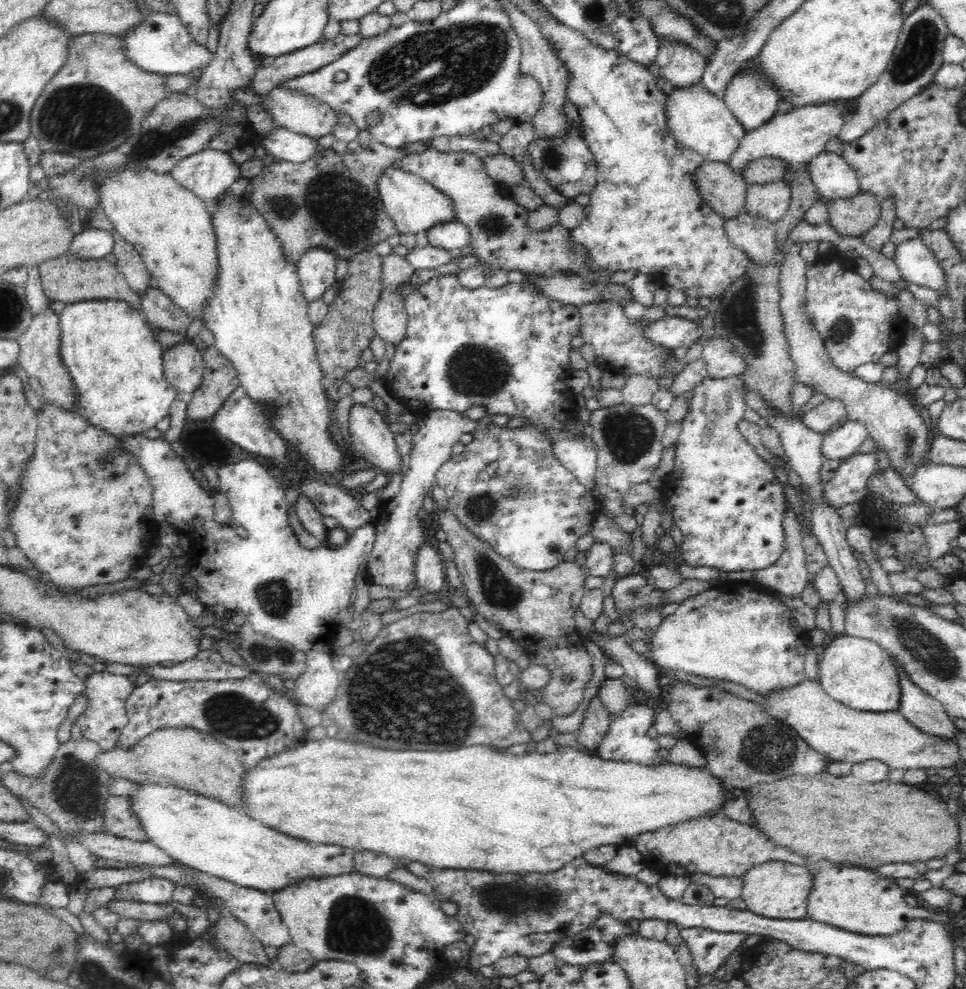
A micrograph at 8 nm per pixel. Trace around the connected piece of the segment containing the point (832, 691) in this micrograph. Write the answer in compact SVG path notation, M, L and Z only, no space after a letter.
M832 635L821 648L818 660L819 682L828 696L839 703L864 712L898 711L901 686L893 657L874 641L847 636Z

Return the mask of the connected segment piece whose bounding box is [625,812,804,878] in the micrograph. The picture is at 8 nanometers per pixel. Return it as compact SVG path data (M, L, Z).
M723 812L720 814L704 814L680 824L670 824L656 832L637 834L626 845L634 845L642 853L643 864L654 868L662 877L684 876L699 872L716 878L742 877L752 867L766 862L792 862L800 866L804 864L800 854L794 854L782 846L770 846L770 840L762 836L756 827L732 820Z

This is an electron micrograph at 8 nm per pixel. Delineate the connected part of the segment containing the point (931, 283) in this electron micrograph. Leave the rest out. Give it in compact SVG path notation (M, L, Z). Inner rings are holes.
M920 239L906 240L897 246L893 258L906 282L931 288L939 294L948 292L946 273L934 253Z

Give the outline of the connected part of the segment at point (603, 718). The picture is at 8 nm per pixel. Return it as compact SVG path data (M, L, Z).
M597 696L591 700L585 711L582 725L574 732L575 739L584 748L598 750L610 727L610 715Z

